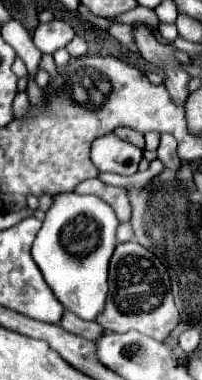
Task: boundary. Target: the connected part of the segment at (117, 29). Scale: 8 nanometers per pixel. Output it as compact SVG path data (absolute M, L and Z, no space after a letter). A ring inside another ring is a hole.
M112 22L112 24L110 24L110 28L108 28L108 32L110 32L110 34L118 40L118 42L122 42L128 50L138 52L138 48L136 48L136 44L134 44L132 28L130 28L128 24L122 24L122 22Z

